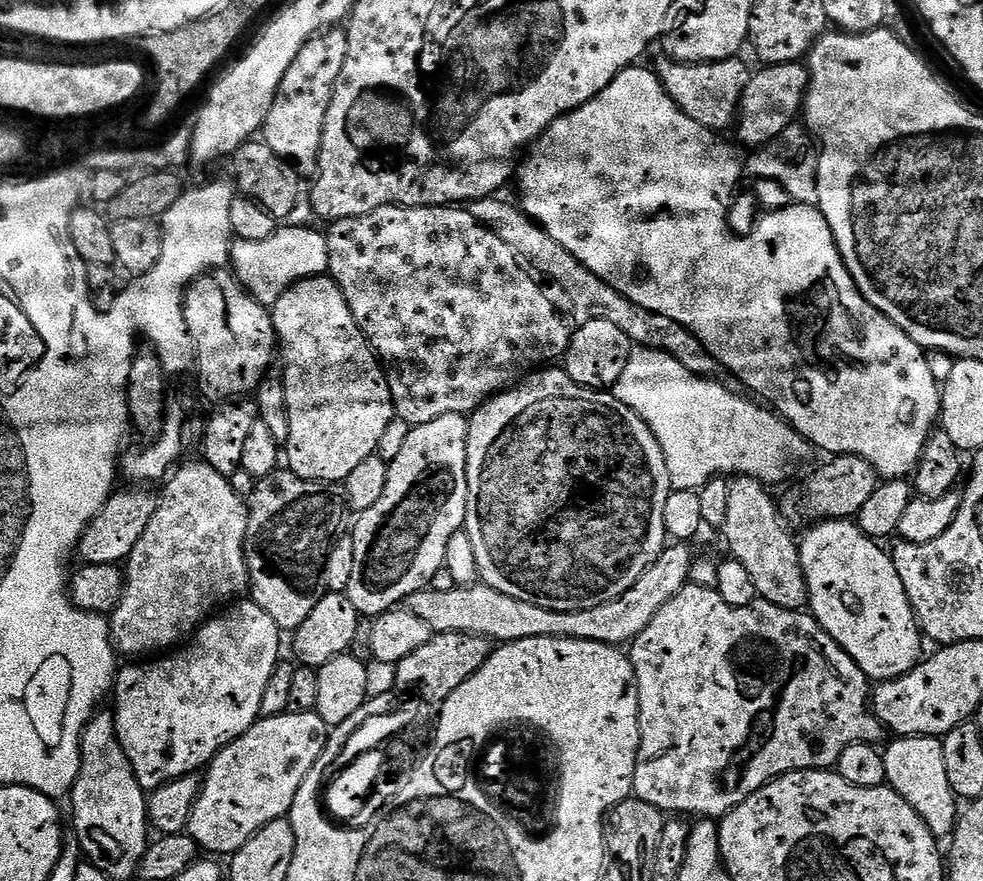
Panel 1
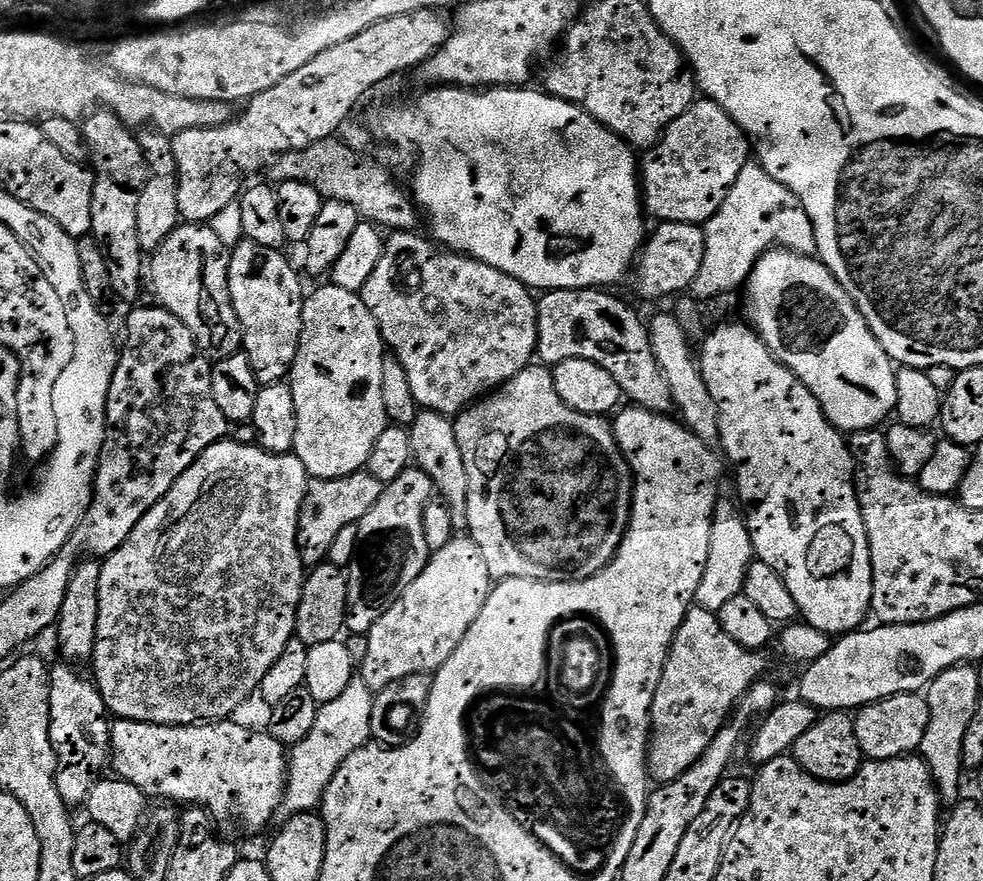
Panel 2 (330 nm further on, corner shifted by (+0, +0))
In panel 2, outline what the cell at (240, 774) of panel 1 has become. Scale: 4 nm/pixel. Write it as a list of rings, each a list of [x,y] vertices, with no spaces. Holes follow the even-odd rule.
[[[235,719],[218,720],[186,726],[166,726],[137,720],[111,721],[112,755],[110,768],[119,779],[134,782],[149,798],[161,796],[161,801],[173,805],[195,806],[205,809],[209,816],[220,820],[237,820],[244,828],[256,832],[277,815],[284,799],[284,785],[288,782],[290,756],[285,745],[279,744],[267,730],[255,732]]]

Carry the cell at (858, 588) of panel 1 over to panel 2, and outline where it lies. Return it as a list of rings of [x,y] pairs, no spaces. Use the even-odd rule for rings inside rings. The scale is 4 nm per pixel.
[[[747,323],[744,324],[720,324],[713,332],[711,329],[702,340],[704,353],[699,353],[698,356],[700,373],[710,390],[710,398],[714,398],[714,402],[718,406],[718,426],[720,427],[718,444],[719,447],[724,447],[725,453],[723,452],[723,455],[726,460],[726,455],[728,455],[728,460],[732,463],[732,472],[736,475],[736,488],[740,491],[738,500],[748,521],[746,536],[747,539],[752,539],[750,548],[755,559],[766,562],[766,566],[770,566],[770,570],[777,572],[786,582],[786,590],[790,590],[790,594],[794,594],[794,602],[803,623],[822,630],[829,638],[839,638],[849,632],[857,631],[863,625],[860,623],[870,616],[872,606],[870,542],[856,493],[856,461],[852,459],[849,441],[845,439],[839,428],[826,419],[818,398],[814,398],[814,394],[810,394],[808,387],[760,341],[759,336]]]

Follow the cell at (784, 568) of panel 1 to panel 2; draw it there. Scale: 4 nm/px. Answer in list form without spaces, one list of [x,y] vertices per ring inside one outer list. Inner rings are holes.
[[[675,315],[656,316],[648,324],[648,337],[654,350],[654,358],[658,358],[658,366],[662,366],[662,374],[666,382],[670,382],[670,394],[675,411],[682,417],[682,423],[695,433],[702,442],[710,446],[720,439],[718,426],[718,406],[714,398],[710,398],[710,390],[700,373],[697,357],[692,356],[690,337],[684,333],[684,328],[676,320]]]

